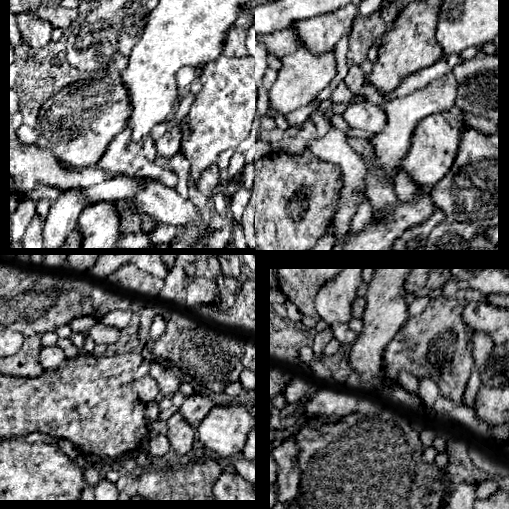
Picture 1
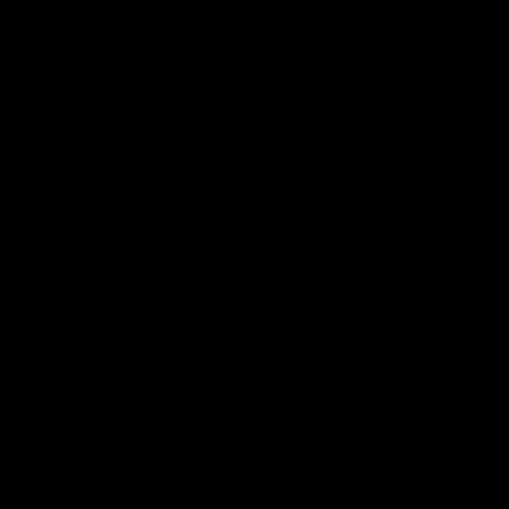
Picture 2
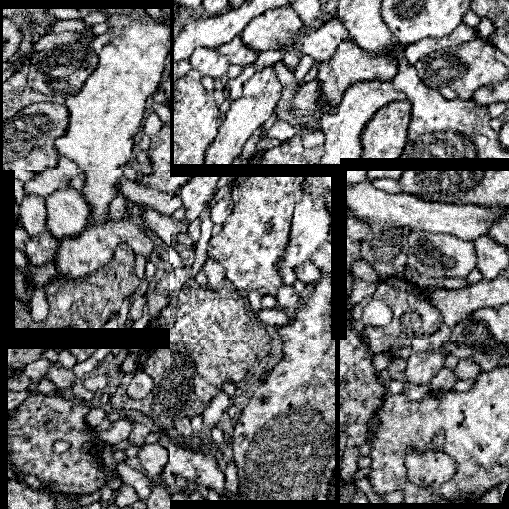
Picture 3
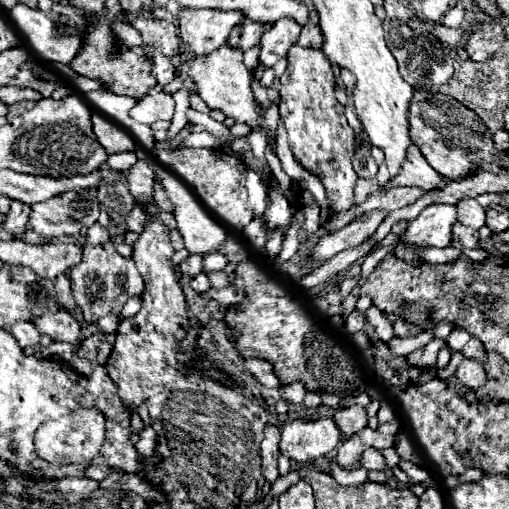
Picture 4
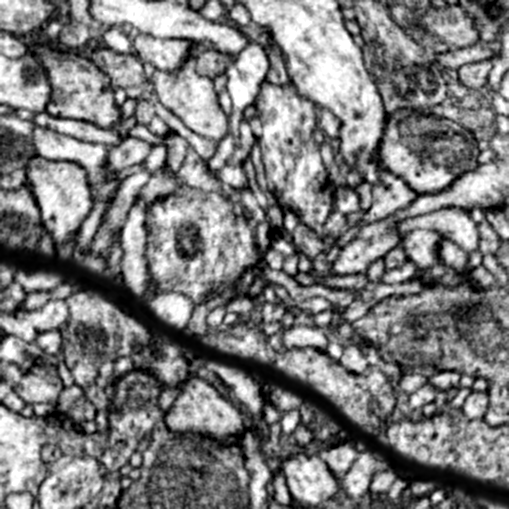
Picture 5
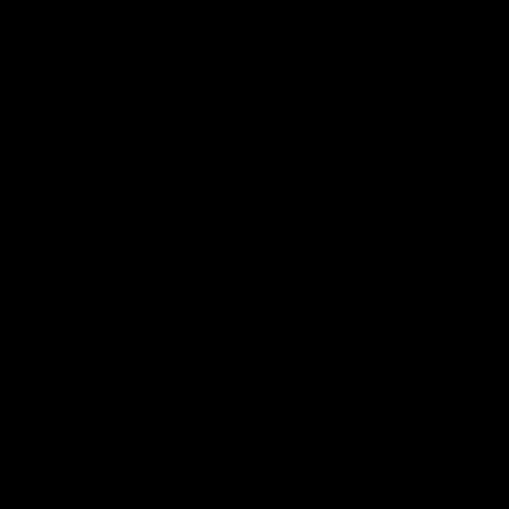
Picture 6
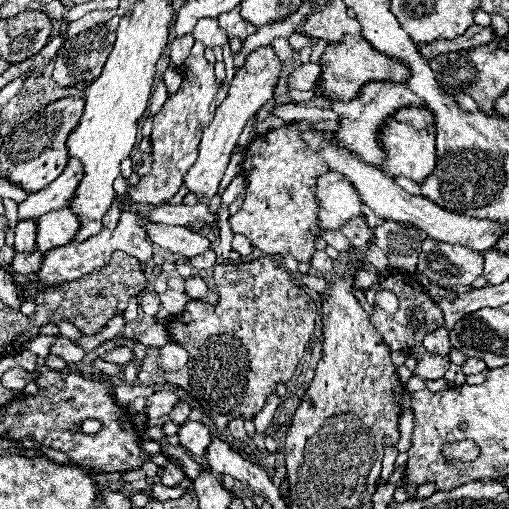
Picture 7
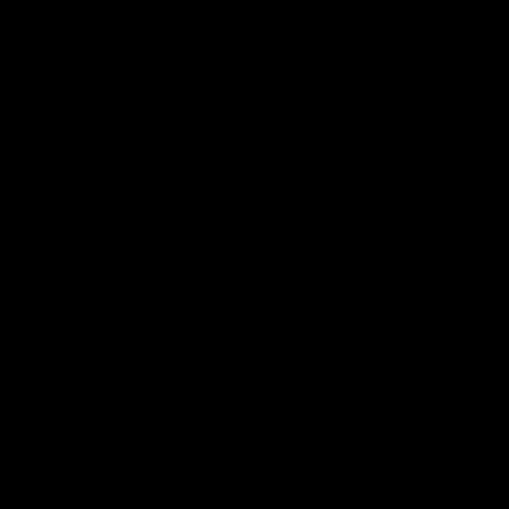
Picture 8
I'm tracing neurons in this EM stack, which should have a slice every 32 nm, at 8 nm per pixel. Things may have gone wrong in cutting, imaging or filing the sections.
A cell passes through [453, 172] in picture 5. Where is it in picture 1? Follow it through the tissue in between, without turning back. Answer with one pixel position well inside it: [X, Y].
[85, 116]

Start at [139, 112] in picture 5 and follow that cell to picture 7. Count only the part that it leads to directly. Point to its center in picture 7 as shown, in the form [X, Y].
[328, 27]

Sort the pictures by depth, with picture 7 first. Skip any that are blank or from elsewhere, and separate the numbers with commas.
7, 3, 4, 1, 5

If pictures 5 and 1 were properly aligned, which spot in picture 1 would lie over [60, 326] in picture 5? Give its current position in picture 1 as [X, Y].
[472, 328]

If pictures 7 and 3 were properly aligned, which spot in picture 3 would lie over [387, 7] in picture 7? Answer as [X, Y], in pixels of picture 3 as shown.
[377, 10]

